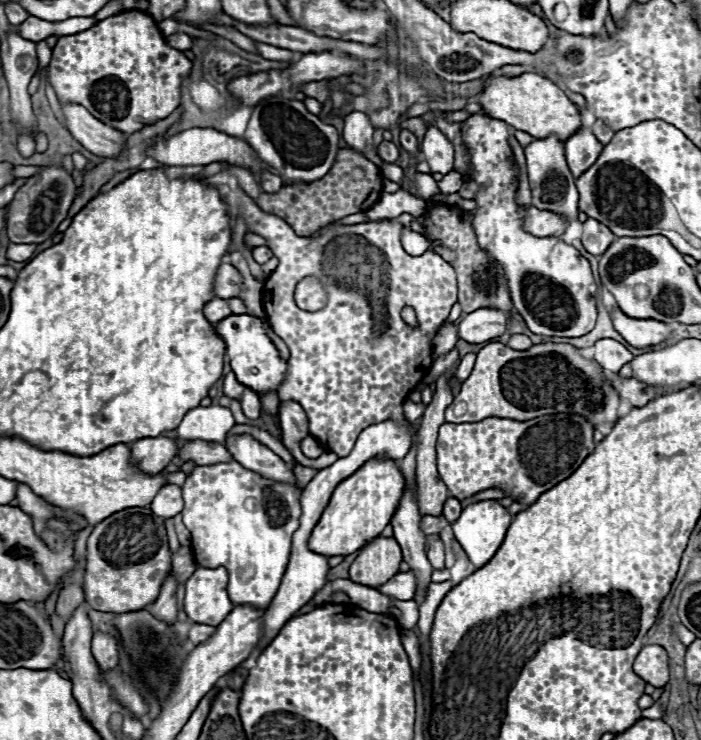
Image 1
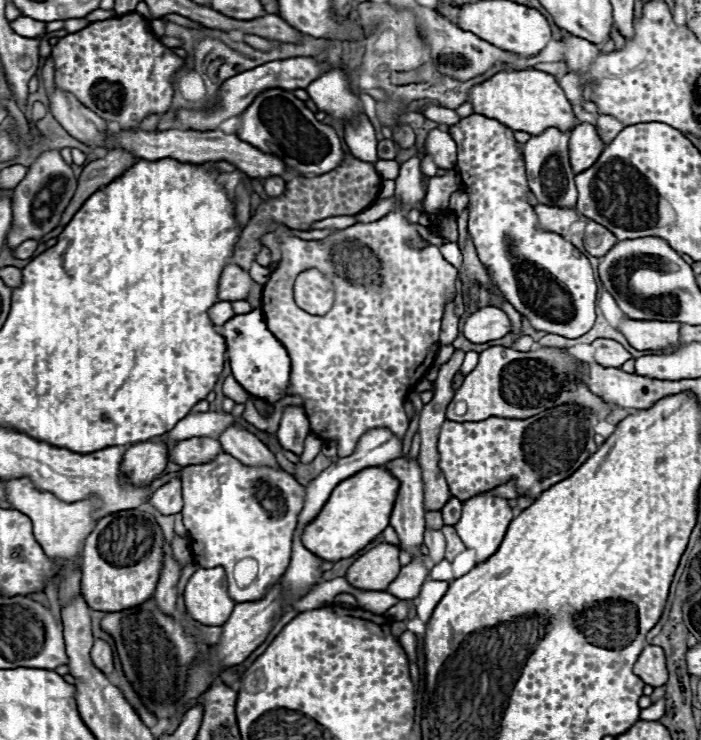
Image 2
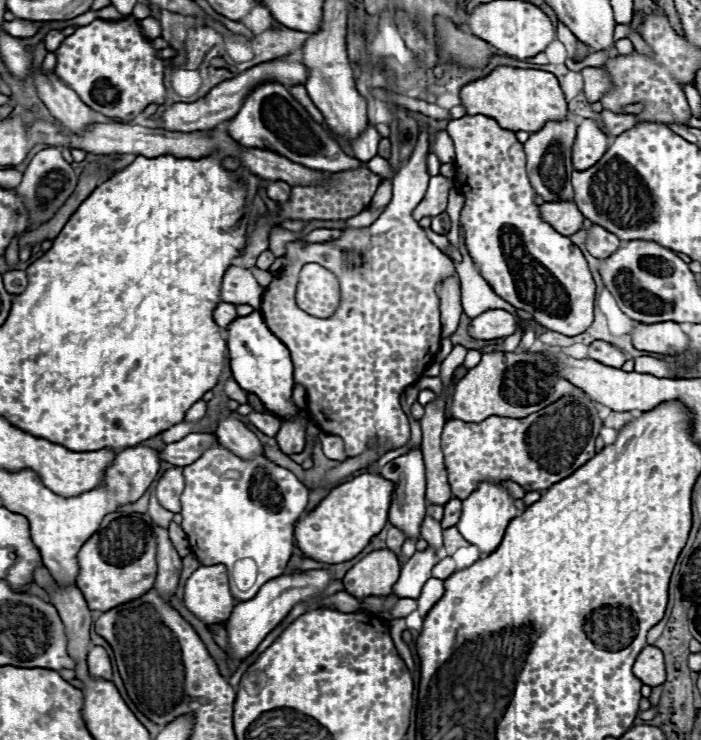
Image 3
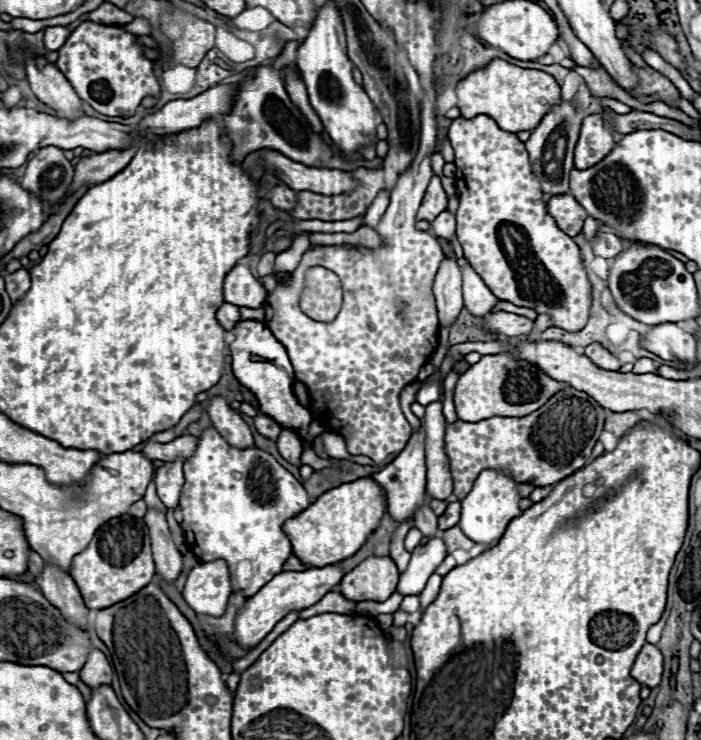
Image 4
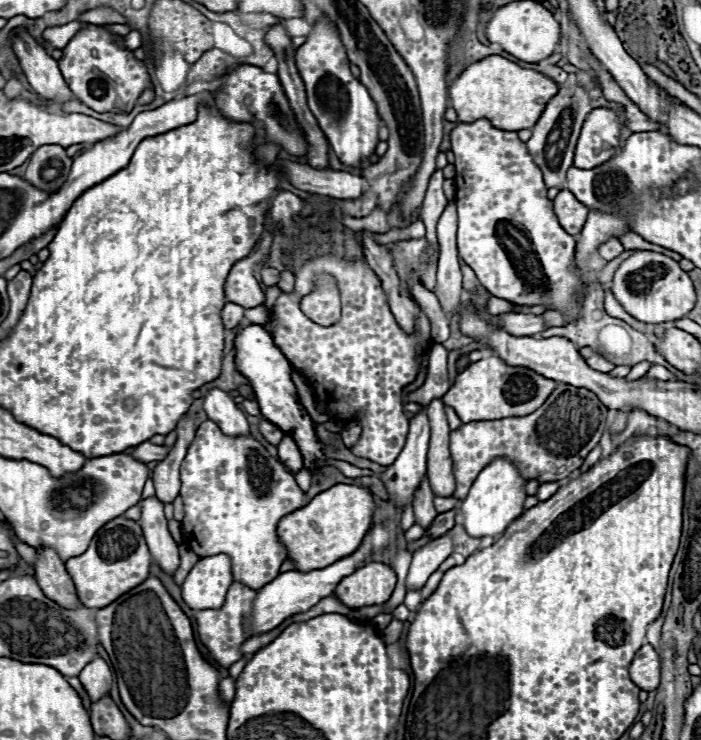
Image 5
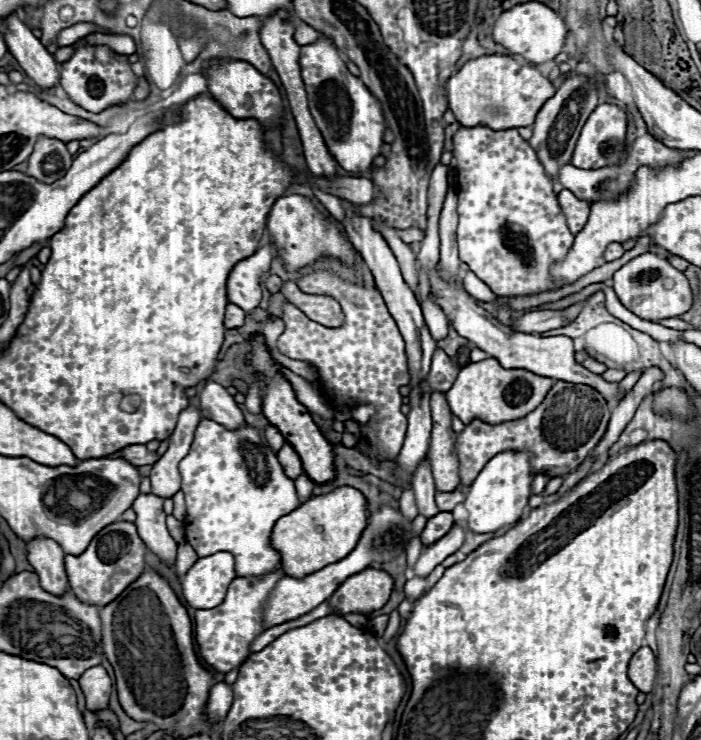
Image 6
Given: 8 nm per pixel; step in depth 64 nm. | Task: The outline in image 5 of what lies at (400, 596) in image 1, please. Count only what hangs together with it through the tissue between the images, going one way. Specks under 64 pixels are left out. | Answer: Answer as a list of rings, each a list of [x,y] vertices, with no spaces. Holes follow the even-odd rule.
[[[440,536],[430,540],[426,546],[418,548],[412,556],[412,564],[406,576],[406,590],[422,588],[432,572],[452,554],[452,540],[450,536]]]

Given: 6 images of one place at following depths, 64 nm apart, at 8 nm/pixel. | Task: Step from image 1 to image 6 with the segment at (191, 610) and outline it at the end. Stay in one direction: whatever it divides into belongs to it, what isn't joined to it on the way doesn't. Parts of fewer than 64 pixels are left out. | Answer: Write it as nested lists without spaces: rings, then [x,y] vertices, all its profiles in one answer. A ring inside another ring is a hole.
[[[216,552],[212,556],[198,558],[198,562],[182,578],[184,600],[196,610],[216,608],[224,602],[228,584],[234,578],[236,572],[232,554]]]

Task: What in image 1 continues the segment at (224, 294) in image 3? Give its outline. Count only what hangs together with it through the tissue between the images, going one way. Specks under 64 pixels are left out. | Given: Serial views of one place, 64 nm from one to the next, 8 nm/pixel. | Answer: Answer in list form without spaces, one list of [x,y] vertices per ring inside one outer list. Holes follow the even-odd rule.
[[[220,264],[214,276],[214,296],[216,298],[236,298],[240,294],[242,278],[232,264]]]

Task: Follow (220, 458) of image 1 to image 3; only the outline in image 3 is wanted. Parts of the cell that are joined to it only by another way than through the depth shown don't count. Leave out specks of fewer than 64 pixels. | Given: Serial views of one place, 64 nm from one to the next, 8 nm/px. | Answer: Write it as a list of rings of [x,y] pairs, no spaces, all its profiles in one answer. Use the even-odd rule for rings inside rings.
[[[188,434],[186,438],[166,444],[164,450],[160,450],[160,458],[170,462],[172,466],[188,466],[208,450],[208,446],[216,444],[214,434]]]

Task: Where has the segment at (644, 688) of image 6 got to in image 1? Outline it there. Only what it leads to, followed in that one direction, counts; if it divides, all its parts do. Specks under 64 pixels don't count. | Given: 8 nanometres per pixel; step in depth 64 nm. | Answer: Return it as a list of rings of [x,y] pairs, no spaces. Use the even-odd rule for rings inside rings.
[[[650,644],[640,650],[634,660],[634,672],[648,684],[662,688],[668,682],[668,654],[662,646]]]

